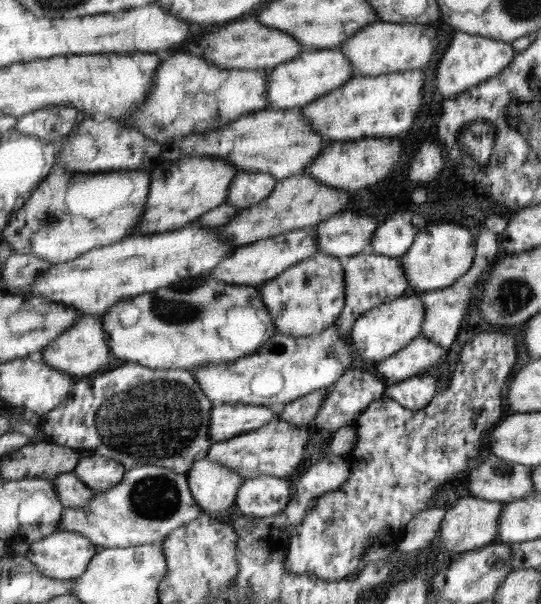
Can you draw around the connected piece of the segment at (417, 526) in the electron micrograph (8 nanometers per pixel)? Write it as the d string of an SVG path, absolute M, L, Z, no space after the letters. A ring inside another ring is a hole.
M427 508L422 510L406 526L404 537L398 542L397 548L403 553L425 548L432 538L437 536L444 518L445 510L443 509Z

